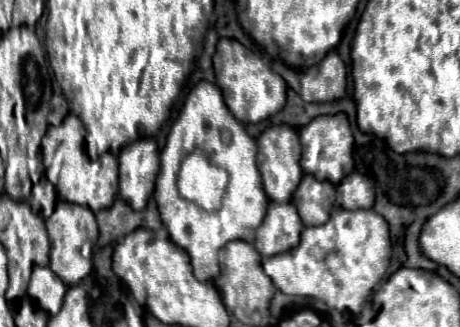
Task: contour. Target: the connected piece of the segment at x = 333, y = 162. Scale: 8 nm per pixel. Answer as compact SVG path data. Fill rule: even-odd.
M334 114L334 116L316 116L310 124L300 128L300 142L302 142L302 170L316 176L318 180L328 180L332 184L338 184L346 174L354 170L352 160L352 148L354 148L354 136L350 130L350 122L346 114Z

